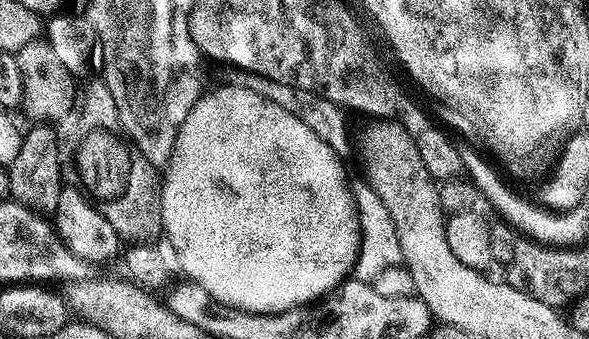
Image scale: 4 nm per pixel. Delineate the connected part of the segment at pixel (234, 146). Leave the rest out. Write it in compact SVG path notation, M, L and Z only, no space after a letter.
M221 84L218 90L202 93L201 98L195 104L195 108L191 108L191 116L187 116L187 120L183 120L181 126L176 127L175 137L173 140L173 151L168 162L163 167L163 177L159 182L159 193L161 196L161 228L163 231L164 241L169 241L171 249L177 253L177 262L181 265L181 270L186 279L195 284L199 284L205 291L213 297L217 302L222 302L225 306L230 306L235 310L245 310L248 314L278 314L279 312L287 312L293 310L297 306L310 305L330 294L350 277L349 269L356 267L359 262L361 253L361 225L357 219L357 205L353 202L353 192L351 189L350 179L345 179L345 166L341 163L342 155L338 151L330 149L329 145L321 139L317 134L311 132L303 120L299 120L299 116L291 116L291 112L287 112L287 108L279 108L279 104L271 104L271 100L267 100L263 96L259 96L259 92L251 92L251 88L239 88L238 86L230 86Z

